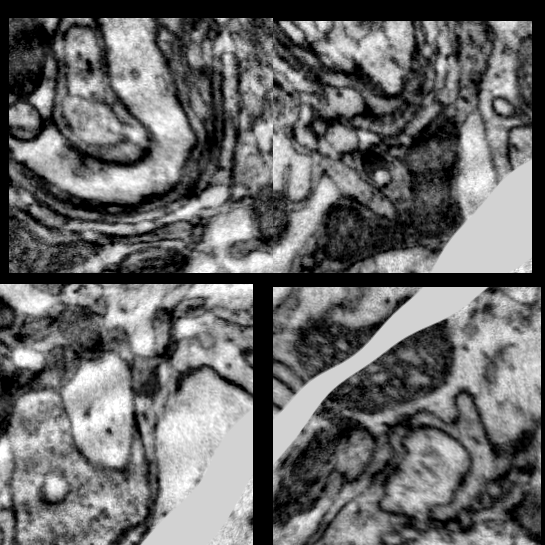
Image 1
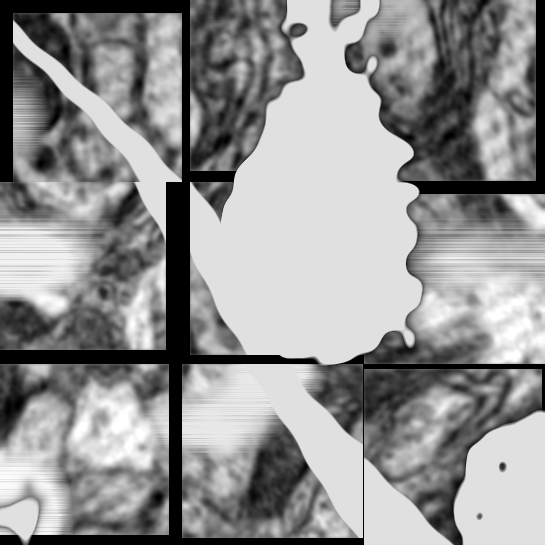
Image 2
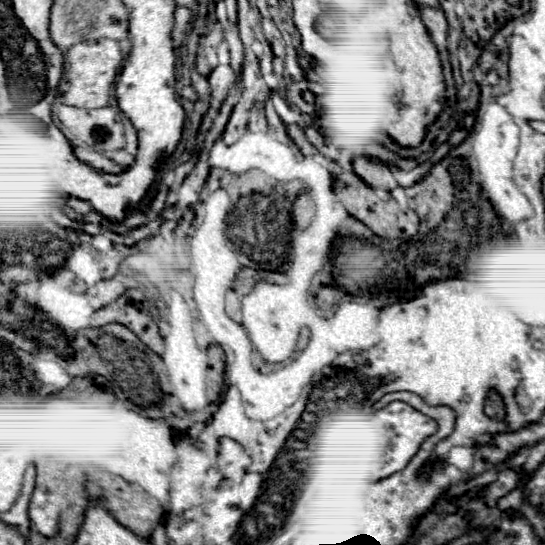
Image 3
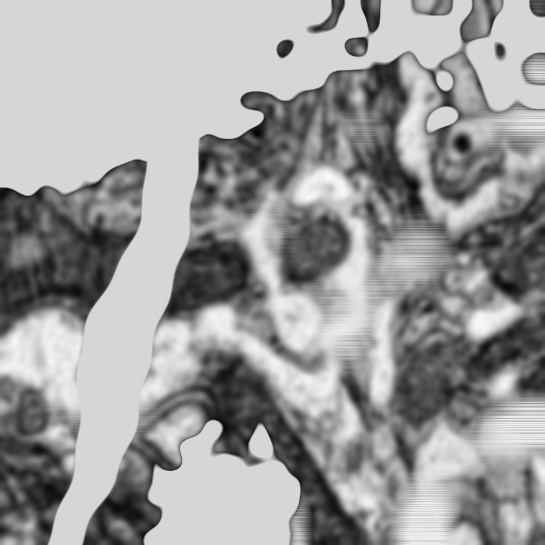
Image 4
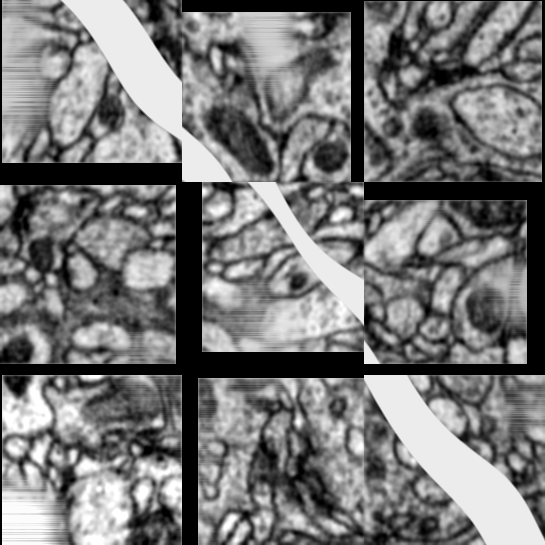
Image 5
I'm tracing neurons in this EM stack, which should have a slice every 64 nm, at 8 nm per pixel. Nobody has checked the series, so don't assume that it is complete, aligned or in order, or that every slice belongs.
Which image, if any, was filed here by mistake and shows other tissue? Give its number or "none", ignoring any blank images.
5

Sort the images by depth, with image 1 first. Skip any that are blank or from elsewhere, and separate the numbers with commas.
1, 2, 3, 4

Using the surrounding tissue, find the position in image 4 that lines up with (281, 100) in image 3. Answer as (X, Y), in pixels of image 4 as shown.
(294, 120)

